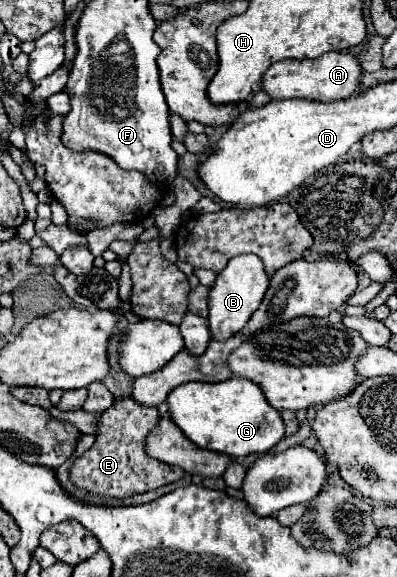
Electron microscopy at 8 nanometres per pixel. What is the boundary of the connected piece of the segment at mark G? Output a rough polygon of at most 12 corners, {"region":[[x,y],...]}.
{"region":[[244,378],[188,382],[168,414],[196,446],[232,458],[284,438]]}

